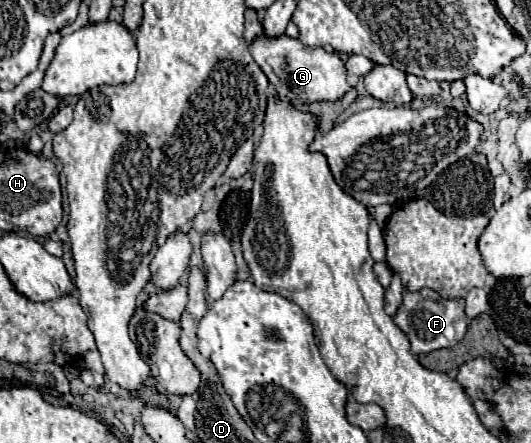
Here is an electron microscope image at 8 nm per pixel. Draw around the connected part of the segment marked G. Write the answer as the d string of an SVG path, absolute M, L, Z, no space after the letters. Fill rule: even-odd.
M261 32L249 44L249 52L253 60L261 66L265 76L269 78L277 94L295 106L305 106L305 102L311 104L319 100L333 102L351 88L347 84L347 72L343 60L339 58L337 52L329 54L323 48L305 46L297 38L289 38L287 34L267 36L265 32Z

